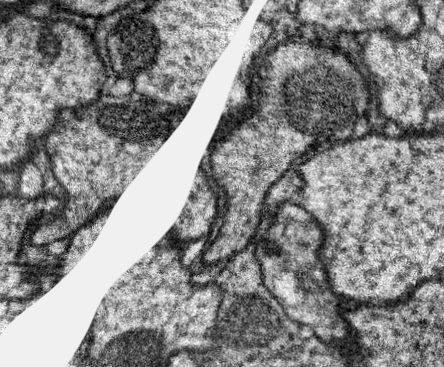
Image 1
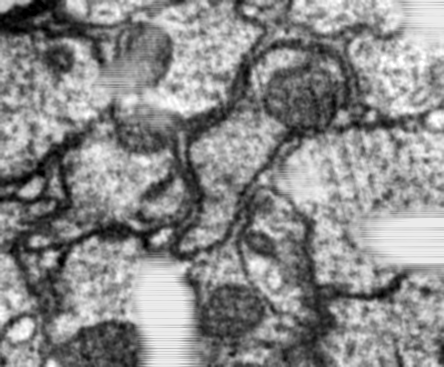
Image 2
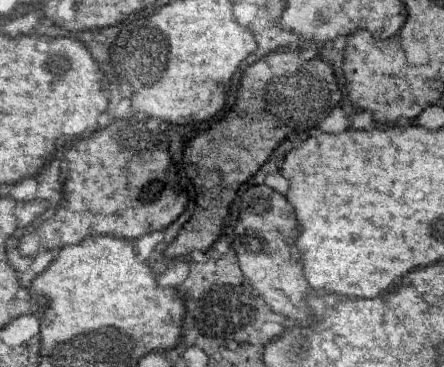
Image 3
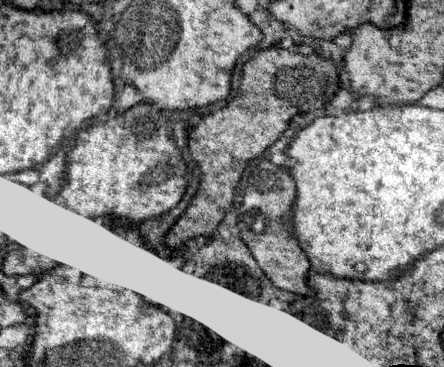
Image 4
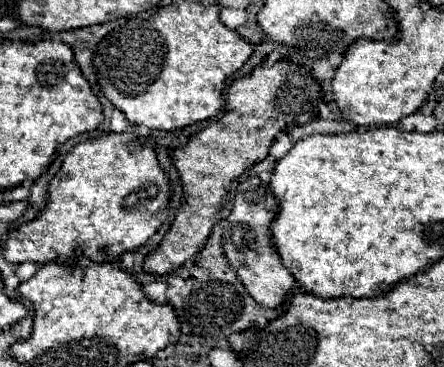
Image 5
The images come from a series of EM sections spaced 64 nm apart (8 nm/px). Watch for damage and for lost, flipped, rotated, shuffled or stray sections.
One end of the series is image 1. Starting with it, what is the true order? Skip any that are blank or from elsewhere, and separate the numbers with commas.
1, 2, 3, 4, 5

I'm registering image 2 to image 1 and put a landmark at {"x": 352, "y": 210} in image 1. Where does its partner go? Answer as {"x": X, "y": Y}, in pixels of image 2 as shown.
{"x": 339, "y": 201}

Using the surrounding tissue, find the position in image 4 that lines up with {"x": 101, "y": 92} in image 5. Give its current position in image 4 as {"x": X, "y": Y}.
{"x": 113, "y": 69}

